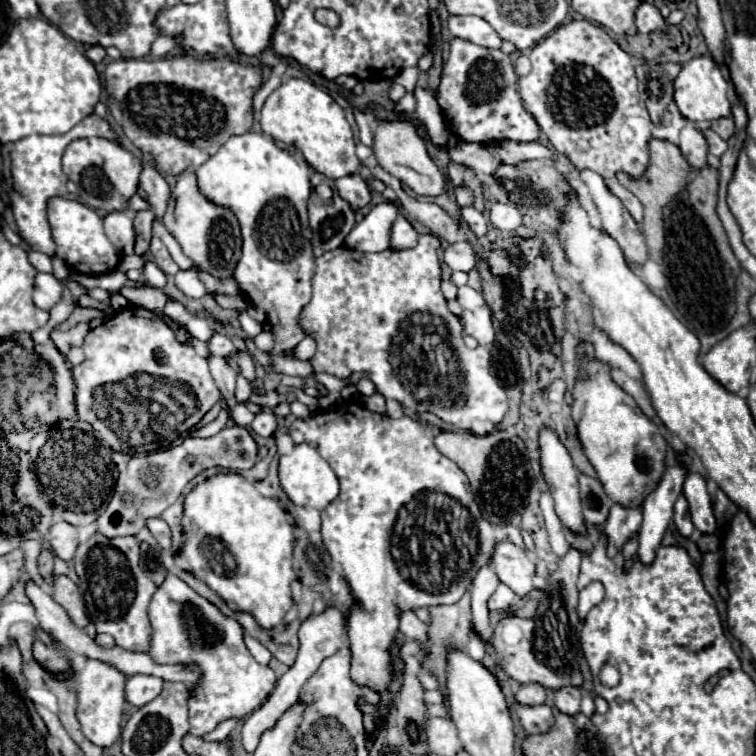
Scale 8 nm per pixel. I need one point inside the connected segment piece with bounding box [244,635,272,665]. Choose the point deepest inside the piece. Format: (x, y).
(259, 652)

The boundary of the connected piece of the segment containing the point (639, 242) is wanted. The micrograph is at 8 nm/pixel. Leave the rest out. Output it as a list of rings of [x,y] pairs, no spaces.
[[[584,169],[584,171],[580,171],[580,179],[586,183],[594,203],[600,209],[600,215],[604,221],[604,231],[620,245],[620,249],[630,265],[642,265],[648,259],[648,247],[646,247],[642,233],[638,231],[632,215],[624,209],[620,199],[616,199],[606,189],[606,183],[598,173]]]

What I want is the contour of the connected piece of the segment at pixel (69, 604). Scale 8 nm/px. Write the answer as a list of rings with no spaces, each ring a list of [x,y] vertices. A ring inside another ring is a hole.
[[[58,575],[54,579],[54,585],[50,587],[50,595],[54,597],[54,601],[58,601],[70,613],[74,625],[78,625],[78,627],[88,625],[84,597],[72,579],[68,579],[66,575]]]

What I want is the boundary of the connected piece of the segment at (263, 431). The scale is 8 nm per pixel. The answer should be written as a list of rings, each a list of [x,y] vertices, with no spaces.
[[[262,409],[260,413],[256,413],[250,429],[254,433],[258,433],[260,437],[274,435],[274,431],[276,431],[276,417],[274,417],[274,413],[270,409]]]

